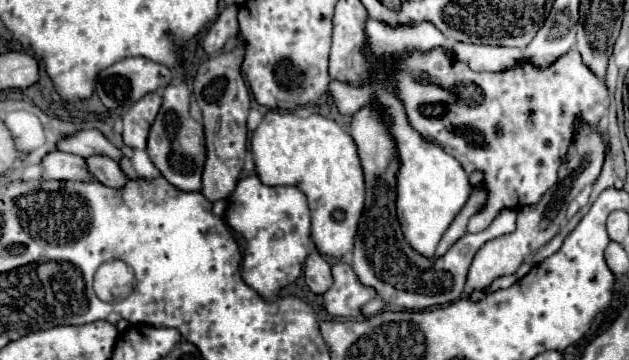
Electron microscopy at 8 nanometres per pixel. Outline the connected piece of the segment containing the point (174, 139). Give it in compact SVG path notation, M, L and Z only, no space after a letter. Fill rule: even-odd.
M175 82L163 90L163 104L151 126L147 150L153 164L171 184L175 184L175 188L183 192L201 190L201 174L207 158L205 136L203 136L203 126L189 114L189 90L185 82Z

